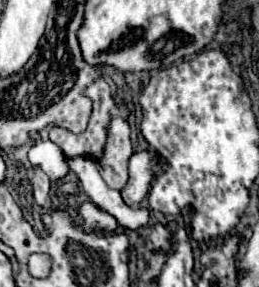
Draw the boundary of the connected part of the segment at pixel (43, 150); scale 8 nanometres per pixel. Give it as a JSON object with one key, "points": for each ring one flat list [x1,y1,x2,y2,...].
{"points":[[41,140,37,142,31,150,29,150,29,160,33,166,41,168,45,174,49,174,49,178,53,180,53,184,57,184,59,180,63,180,65,172,69,170,67,160,61,152,61,148,57,144,53,144,51,140]]}

